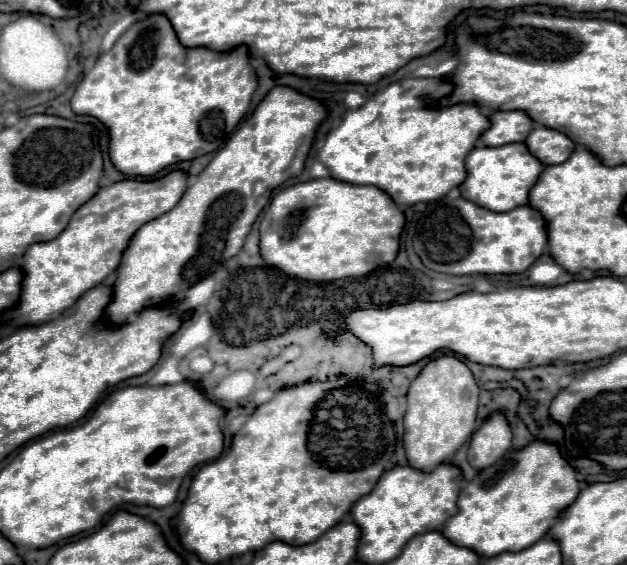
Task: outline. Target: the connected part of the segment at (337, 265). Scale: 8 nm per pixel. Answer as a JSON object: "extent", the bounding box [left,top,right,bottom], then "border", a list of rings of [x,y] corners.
{"extent":[260,178,404,280],"border":[[[334,178],[308,180],[282,188],[264,208],[260,254],[266,264],[302,280],[360,278],[396,258],[402,226],[404,214],[376,186],[356,186]]]}

